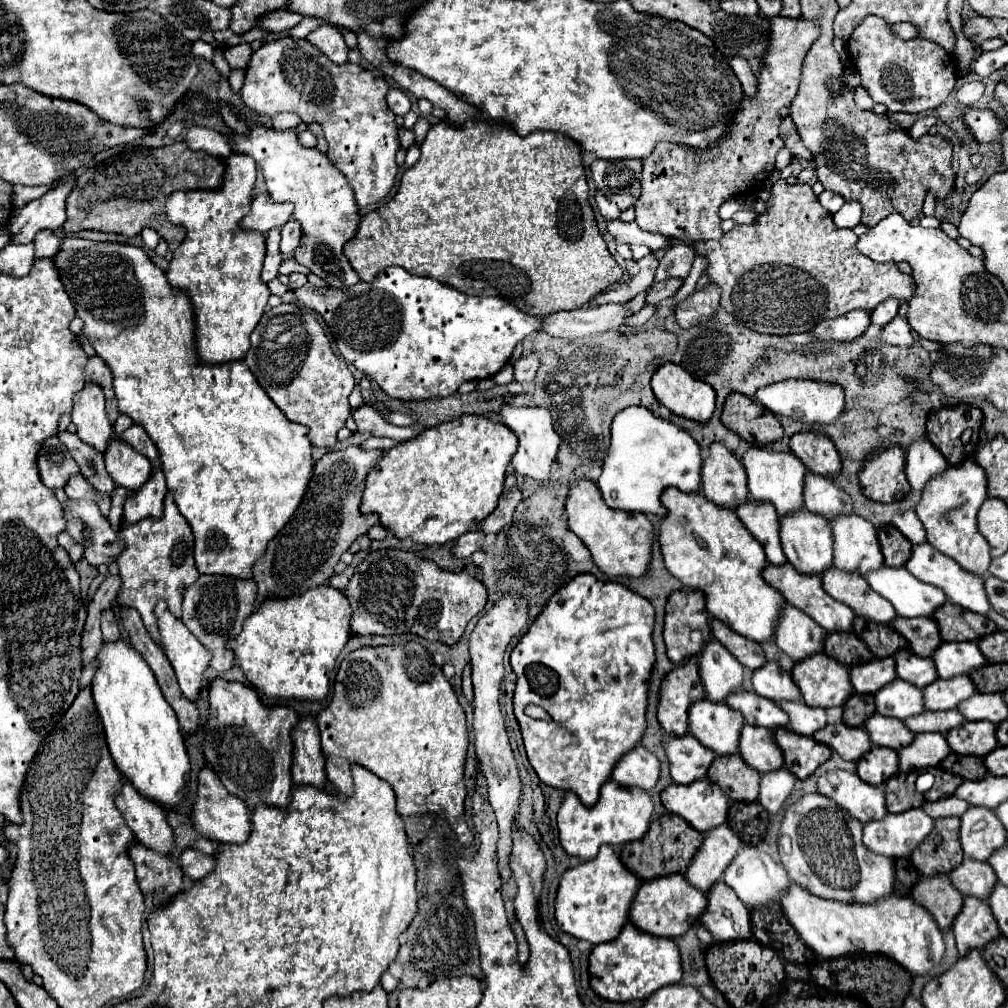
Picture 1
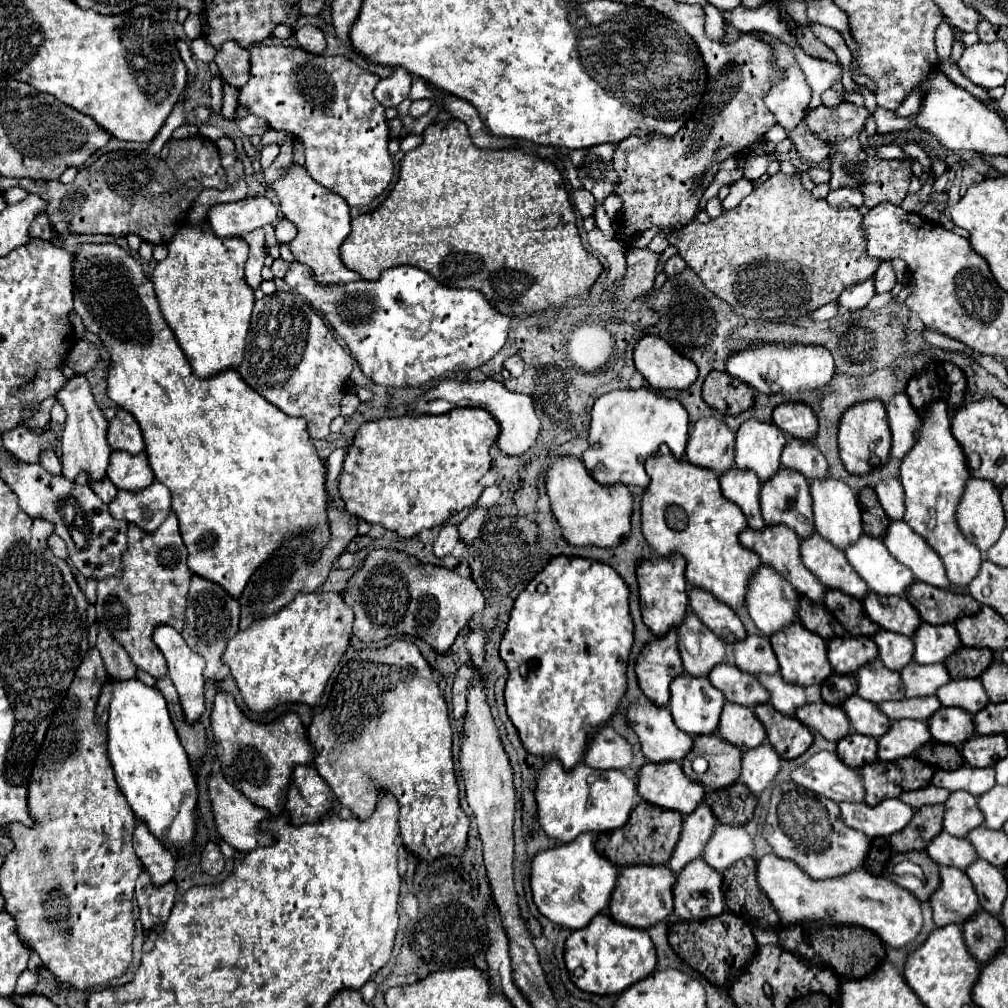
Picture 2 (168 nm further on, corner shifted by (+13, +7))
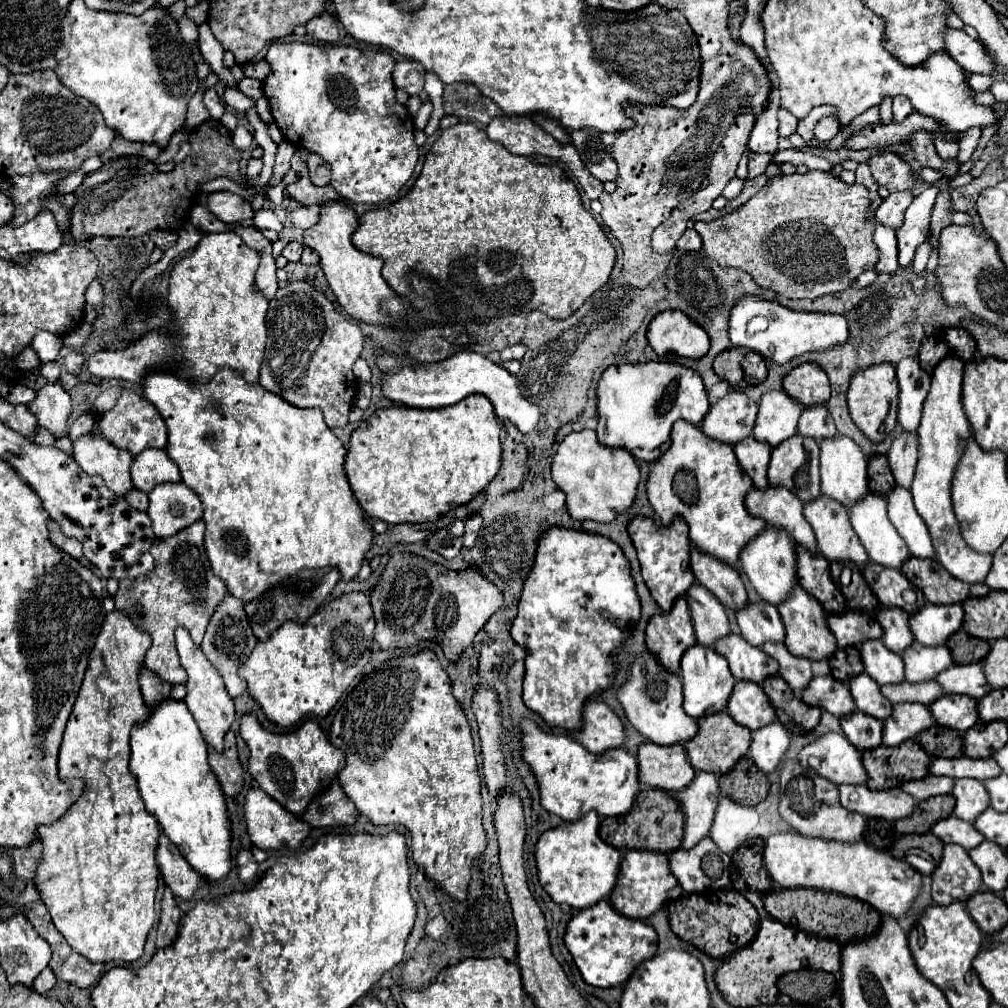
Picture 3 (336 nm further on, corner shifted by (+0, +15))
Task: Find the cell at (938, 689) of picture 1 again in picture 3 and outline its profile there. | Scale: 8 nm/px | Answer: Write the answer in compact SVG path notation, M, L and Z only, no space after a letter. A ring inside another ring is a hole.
M913 641L905 653L901 653L905 661L905 679L909 683L917 681L929 681L937 673L945 671L953 665L953 657L949 653L949 647L925 647L919 641Z

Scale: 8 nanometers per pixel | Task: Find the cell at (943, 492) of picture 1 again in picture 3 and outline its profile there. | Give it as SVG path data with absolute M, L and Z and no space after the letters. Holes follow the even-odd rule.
M945 357L933 371L933 383L923 405L923 417L919 425L919 463L915 479L911 483L911 493L915 499L915 509L929 529L935 549L935 559L953 577L965 583L981 583L985 581L991 569L991 557L979 555L965 545L959 533L959 523L951 507L953 471L957 461L961 459L965 441L969 439L971 433L961 403L961 385L963 385L963 361L959 357Z

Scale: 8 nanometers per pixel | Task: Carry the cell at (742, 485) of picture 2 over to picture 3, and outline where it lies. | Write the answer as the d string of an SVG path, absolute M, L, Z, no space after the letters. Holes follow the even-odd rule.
M749 435L745 437L745 441L739 441L733 449L741 469L753 479L753 485L757 489L767 489L767 467L771 459L769 445L765 445L765 441L753 441L753 435Z

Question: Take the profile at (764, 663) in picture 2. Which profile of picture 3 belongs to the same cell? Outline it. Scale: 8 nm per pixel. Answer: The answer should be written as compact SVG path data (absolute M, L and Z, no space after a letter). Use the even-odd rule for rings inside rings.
M765 601L747 603L735 611L741 635L755 647L761 647L765 641L785 641L785 627L775 605Z

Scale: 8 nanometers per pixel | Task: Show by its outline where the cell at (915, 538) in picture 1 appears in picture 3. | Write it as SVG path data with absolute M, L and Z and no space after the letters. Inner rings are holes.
M899 433L887 453L897 485L911 489L917 467L917 433Z

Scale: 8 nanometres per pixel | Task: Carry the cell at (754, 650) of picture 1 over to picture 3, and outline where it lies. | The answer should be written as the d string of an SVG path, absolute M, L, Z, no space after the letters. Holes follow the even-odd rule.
M691 547L691 569L695 579L705 585L725 607L739 609L747 603L745 585L735 567L701 553L697 547Z

